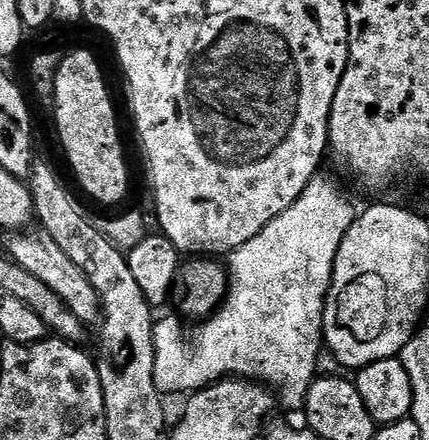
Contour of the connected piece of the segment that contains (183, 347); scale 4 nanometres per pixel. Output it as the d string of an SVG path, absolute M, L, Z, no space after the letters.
M316 176L304 188L304 192L300 192L300 196L290 205L287 210L280 212L280 216L276 216L276 220L272 220L266 227L256 236L252 236L252 240L248 240L248 244L244 244L240 248L236 248L233 254L228 258L228 285L226 288L226 299L222 301L221 306L201 323L202 326L194 335L191 336L190 342L186 339L186 330L182 327L183 319L178 318L162 318L159 317L154 323L154 386L159 394L169 396L169 394L189 395L196 390L202 390L206 386L211 386L214 382L221 382L224 378L232 378L235 376L249 376L251 379L257 380L265 384L276 395L277 401L282 402L290 410L301 411L306 405L306 397L308 396L308 388L312 385L317 375L317 358L324 350L324 335L322 333L322 321L324 320L324 312L326 311L326 297L330 291L330 281L334 279L334 261L336 260L336 252L340 248L340 244L344 240L344 236L348 232L348 228L352 228L356 217L356 209L323 176Z

